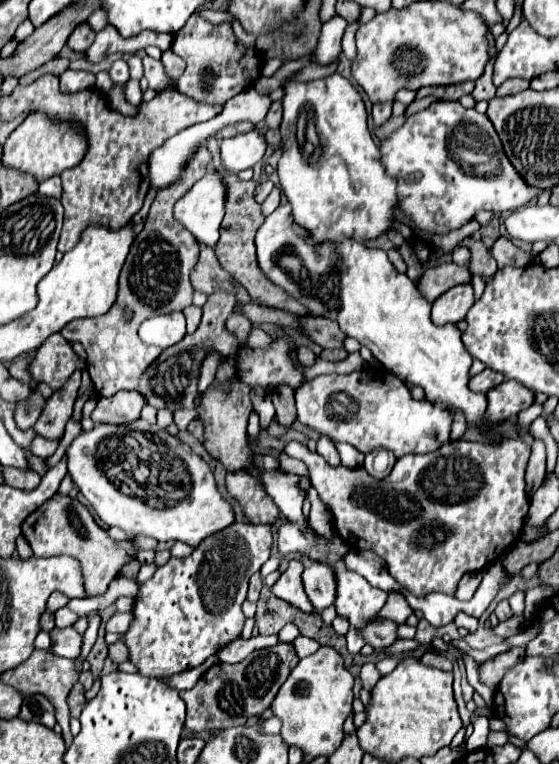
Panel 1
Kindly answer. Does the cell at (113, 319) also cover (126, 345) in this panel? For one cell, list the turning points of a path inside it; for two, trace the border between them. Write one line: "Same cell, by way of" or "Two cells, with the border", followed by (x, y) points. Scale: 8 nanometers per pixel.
Same cell, by way of (126, 330)

